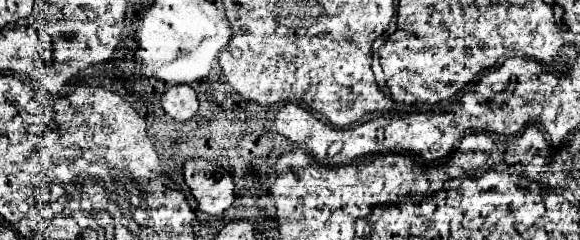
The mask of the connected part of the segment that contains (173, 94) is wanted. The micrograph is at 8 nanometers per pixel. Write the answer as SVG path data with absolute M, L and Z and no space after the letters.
M179 84L179 86L169 88L163 94L161 104L163 104L163 110L171 118L175 118L179 122L189 120L197 112L197 96L195 96L195 90L191 86L187 86L187 84Z

